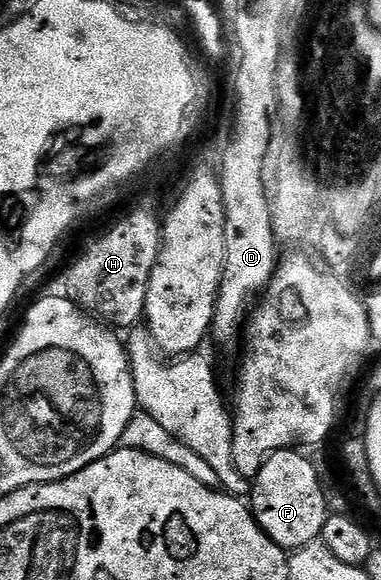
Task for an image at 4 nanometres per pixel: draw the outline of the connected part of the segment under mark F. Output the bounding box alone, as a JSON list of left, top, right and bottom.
[250,448,330,551]

